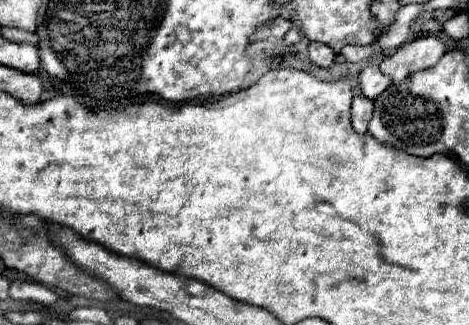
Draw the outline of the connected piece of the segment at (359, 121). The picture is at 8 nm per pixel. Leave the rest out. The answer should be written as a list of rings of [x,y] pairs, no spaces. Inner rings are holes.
[[[354,97],[352,101],[352,125],[358,133],[368,133],[368,123],[374,113],[374,103],[366,97]]]

